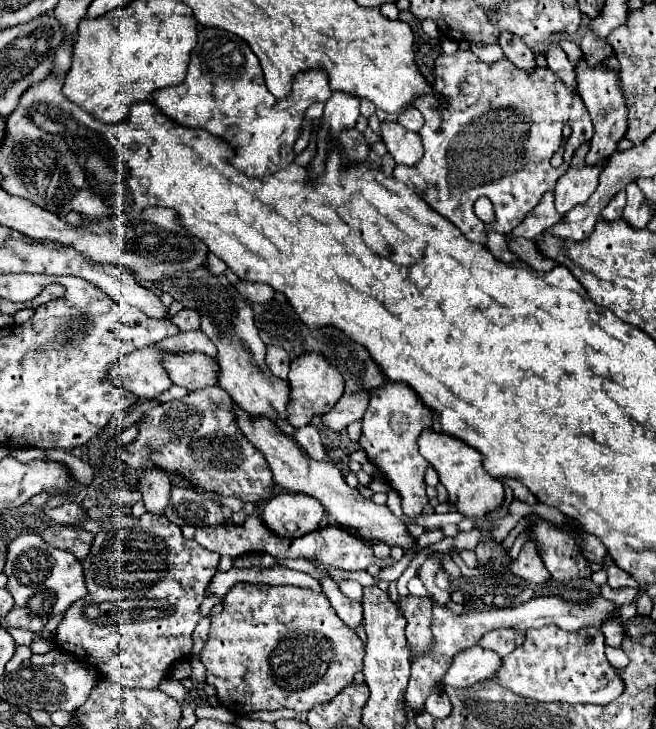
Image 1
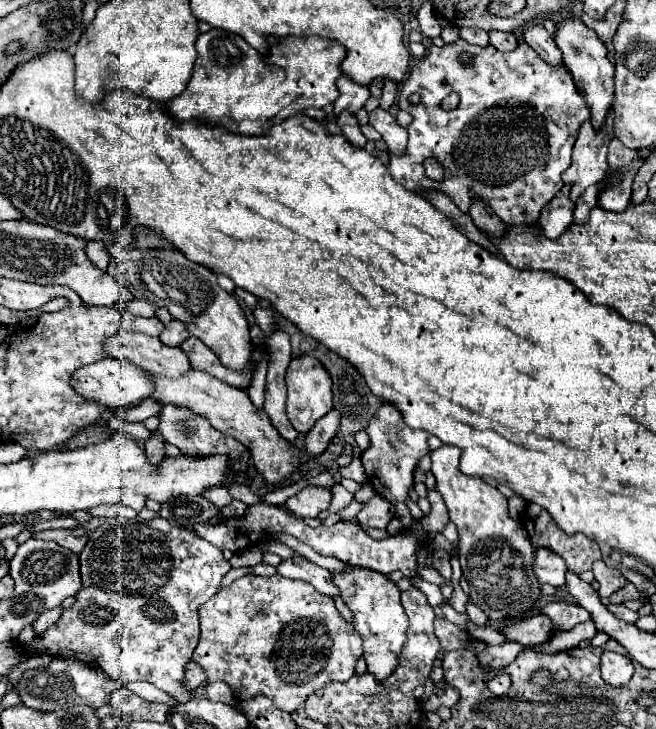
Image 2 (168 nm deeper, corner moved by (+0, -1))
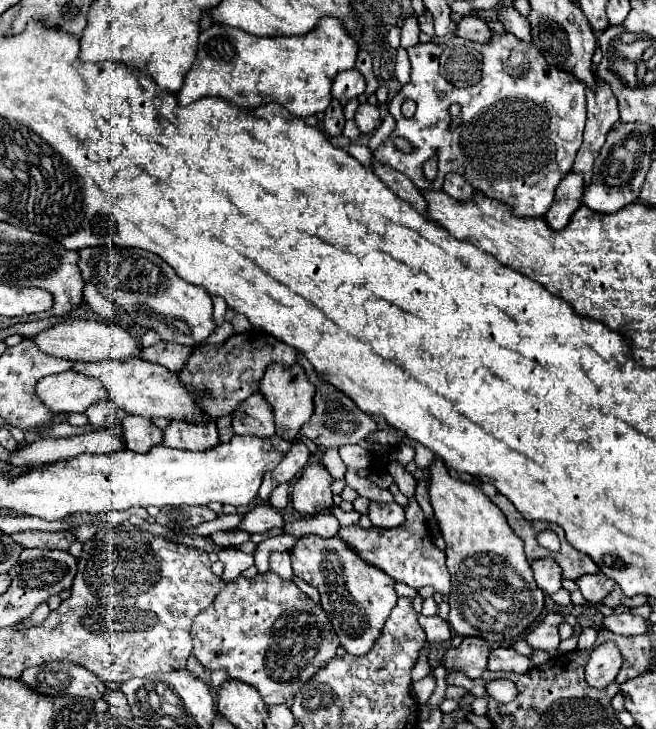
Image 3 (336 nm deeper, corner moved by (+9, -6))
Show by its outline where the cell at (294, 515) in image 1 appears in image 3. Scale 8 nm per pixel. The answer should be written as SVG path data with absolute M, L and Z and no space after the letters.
M320 463L308 465L302 477L292 487L292 493L290 493L292 509L302 517L328 513L332 507L330 483L332 483L332 477Z

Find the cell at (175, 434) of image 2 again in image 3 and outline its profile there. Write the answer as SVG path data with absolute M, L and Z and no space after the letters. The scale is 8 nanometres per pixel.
M172 421L164 429L162 443L174 449L202 451L202 449L212 449L214 445L220 445L220 439L218 439L214 421L208 421L206 425L188 425L184 421Z

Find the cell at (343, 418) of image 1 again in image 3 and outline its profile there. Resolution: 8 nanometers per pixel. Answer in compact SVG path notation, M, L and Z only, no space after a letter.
M302 441L292 443L290 453L286 453L286 457L282 459L282 465L278 465L278 469L266 473L266 477L264 477L262 485L260 485L260 491L258 491L258 495L262 497L262 501L268 501L270 491L276 485L292 481L306 467L308 457L310 457L310 451L308 451L308 447Z

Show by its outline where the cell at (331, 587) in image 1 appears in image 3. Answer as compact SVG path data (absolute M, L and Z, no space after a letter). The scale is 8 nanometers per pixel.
M272 553L270 569L282 579L294 579L294 571L290 567L290 553Z

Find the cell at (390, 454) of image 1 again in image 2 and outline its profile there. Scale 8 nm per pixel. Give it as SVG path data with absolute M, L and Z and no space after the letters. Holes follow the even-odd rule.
M383 404L377 412L377 416L373 416L371 424L367 426L367 434L371 436L371 446L361 454L361 462L365 466L365 474L367 480L371 482L371 486L375 488L377 494L385 496L395 508L397 508L397 518L401 520L401 524L409 530L413 530L423 542L427 542L429 534L423 532L423 528L411 518L407 506L405 506L405 498L409 494L409 490L413 488L413 470L419 462L421 456L425 456L429 452L427 448L427 438L429 434L423 430L413 430L409 428L399 410L393 408L391 404ZM387 444L391 446L391 452L387 452Z

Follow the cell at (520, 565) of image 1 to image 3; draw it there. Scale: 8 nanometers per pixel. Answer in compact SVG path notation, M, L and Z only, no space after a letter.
M546 557L546 559L534 559L532 561L532 569L534 569L534 579L536 585L544 591L544 593L556 593L558 589L562 589L562 579L560 579L560 567L554 559Z

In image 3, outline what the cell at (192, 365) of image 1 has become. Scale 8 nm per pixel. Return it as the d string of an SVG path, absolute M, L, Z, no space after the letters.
M66 321L52 329L46 329L36 335L36 345L54 357L66 357L72 361L102 361L102 359L114 359L114 361L126 361L130 357L142 357L142 347L136 343L134 335L126 329L106 323L106 321Z

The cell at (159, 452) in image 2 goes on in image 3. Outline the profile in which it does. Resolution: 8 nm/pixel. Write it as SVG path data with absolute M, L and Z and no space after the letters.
M130 415L122 421L126 447L132 451L148 451L162 441L162 429L150 423L150 419Z

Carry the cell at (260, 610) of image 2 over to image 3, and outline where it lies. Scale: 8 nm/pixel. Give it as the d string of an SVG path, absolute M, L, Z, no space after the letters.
M272 571L256 575L254 579L238 577L230 581L212 605L194 617L190 633L194 641L192 657L196 657L208 671L224 671L230 679L256 687L266 705L288 703L298 689L310 681L322 665L326 665L326 661L336 657L336 649L340 647L338 635L334 633L324 609L314 605L314 601L304 595L294 581L280 579Z

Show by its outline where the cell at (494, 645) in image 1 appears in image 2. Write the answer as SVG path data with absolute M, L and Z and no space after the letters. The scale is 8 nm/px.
M543 614L519 620L515 624L507 624L501 630L501 634L507 638L507 642L519 642L523 646L543 644L543 640L547 640L551 636L551 632L553 632L553 624Z

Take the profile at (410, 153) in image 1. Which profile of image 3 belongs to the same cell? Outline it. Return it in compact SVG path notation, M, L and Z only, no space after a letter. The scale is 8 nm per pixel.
M362 103L354 115L356 119L356 125L358 129L362 131L362 135L368 135L370 131L374 131L380 123L380 115L378 115L378 109L370 103Z

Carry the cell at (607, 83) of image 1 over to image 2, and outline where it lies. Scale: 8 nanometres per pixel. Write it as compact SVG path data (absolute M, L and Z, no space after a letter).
M571 16L557 22L555 26L555 44L563 52L563 64L573 72L573 80L579 92L583 92L585 100L589 102L593 124L603 126L603 120L613 104L613 64L607 60L607 48L599 36L583 24L581 18Z

